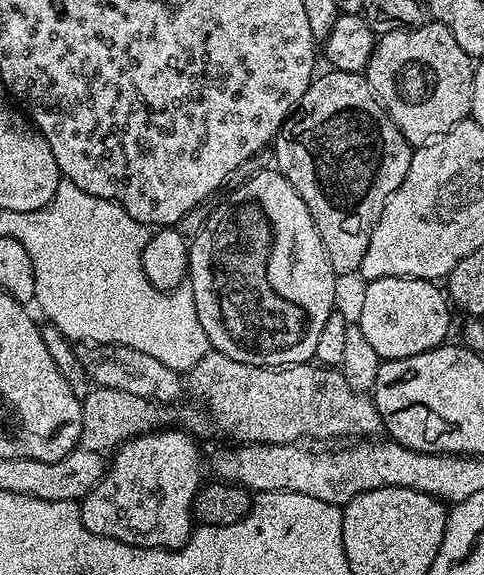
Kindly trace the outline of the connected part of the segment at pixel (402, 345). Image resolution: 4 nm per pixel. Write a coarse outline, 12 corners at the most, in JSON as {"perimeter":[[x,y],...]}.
{"perimeter":[[421,277],[364,286],[355,321],[382,361],[446,344],[451,305]]}

